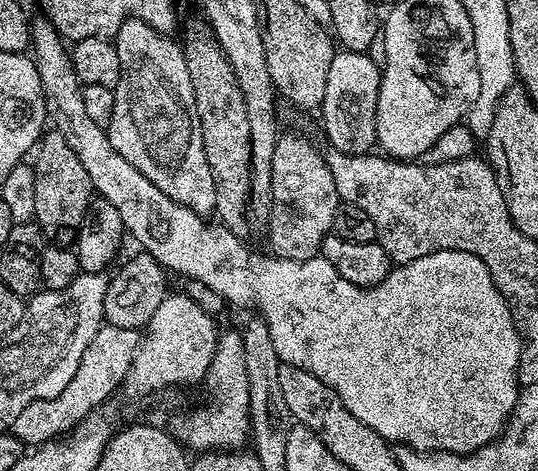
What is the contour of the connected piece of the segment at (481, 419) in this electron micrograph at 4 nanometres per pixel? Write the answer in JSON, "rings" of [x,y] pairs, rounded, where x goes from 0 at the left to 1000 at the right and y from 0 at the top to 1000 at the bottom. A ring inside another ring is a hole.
{"rings":[[[82,36],[71,40],[69,49],[65,42],[58,51],[56,117],[67,130],[71,163],[78,172],[82,221],[89,234],[95,268],[112,278],[115,291],[123,291],[123,308],[130,308],[130,316],[138,316],[138,325],[145,331],[145,342],[152,342],[160,367],[167,367],[173,408],[184,420],[204,427],[204,435],[212,435],[212,444],[219,444],[219,461],[227,461],[232,493],[243,505],[247,499],[268,522],[262,527],[273,539],[286,544],[303,567],[318,577],[320,573],[331,575],[338,584],[351,584],[353,590],[364,592],[357,597],[377,609],[387,609],[411,637],[418,635],[424,643],[441,643],[446,652],[478,652],[483,658],[478,660],[481,675],[491,677],[502,699],[502,724],[509,724],[509,749],[517,749],[522,773],[550,777],[554,783],[569,786],[571,792],[580,792],[584,800],[595,803],[613,826],[621,826],[628,843],[634,845],[636,858],[665,894],[686,904],[719,936],[736,945],[757,945],[770,958],[790,962],[797,958],[842,958],[848,966],[868,966],[872,958],[885,958],[905,941],[928,932],[931,915],[937,913],[944,896],[946,881],[957,873],[959,858],[967,854],[970,828],[963,800],[967,709],[955,690],[955,673],[948,665],[944,643],[933,631],[926,605],[918,605],[918,597],[911,588],[911,571],[903,571],[903,563],[896,563],[896,554],[888,546],[881,546],[881,537],[816,533],[814,537],[799,537],[792,546],[777,546],[777,554],[730,565],[729,577],[708,601],[693,609],[651,605],[651,597],[643,597],[643,588],[632,586],[621,573],[621,563],[613,563],[593,546],[569,554],[539,554],[537,550],[511,546],[489,550],[483,541],[461,541],[461,524],[454,518],[455,510],[448,501],[437,499],[426,482],[401,469],[388,469],[381,459],[368,456],[349,439],[340,439],[338,433],[325,431],[322,423],[309,418],[309,410],[301,410],[301,401],[294,401],[294,393],[286,393],[286,384],[279,384],[264,367],[257,367],[257,359],[249,359],[249,350],[242,350],[242,342],[234,342],[234,333],[227,333],[227,325],[219,325],[219,316],[212,316],[212,308],[204,308],[199,276],[167,257],[165,242],[160,240],[154,221],[154,183],[134,144],[134,121],[121,85],[106,70],[99,49],[91,49]]]}

